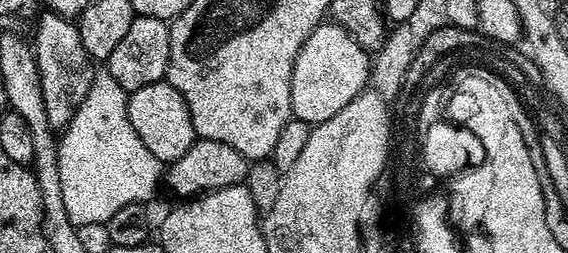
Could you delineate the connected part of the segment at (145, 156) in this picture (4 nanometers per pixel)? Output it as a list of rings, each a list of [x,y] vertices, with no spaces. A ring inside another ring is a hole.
[[[107,69],[93,76],[87,97],[77,106],[71,121],[60,132],[57,141],[57,168],[59,185],[63,189],[63,205],[67,205],[67,217],[74,227],[106,223],[123,205],[148,204],[149,198],[163,183],[163,165],[143,145],[139,133],[127,117],[129,95],[111,77]]]

